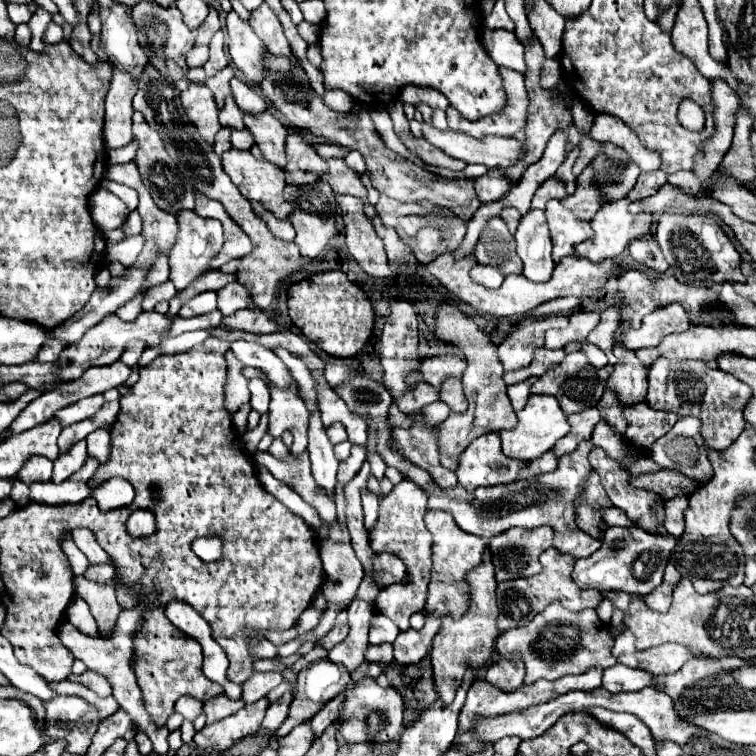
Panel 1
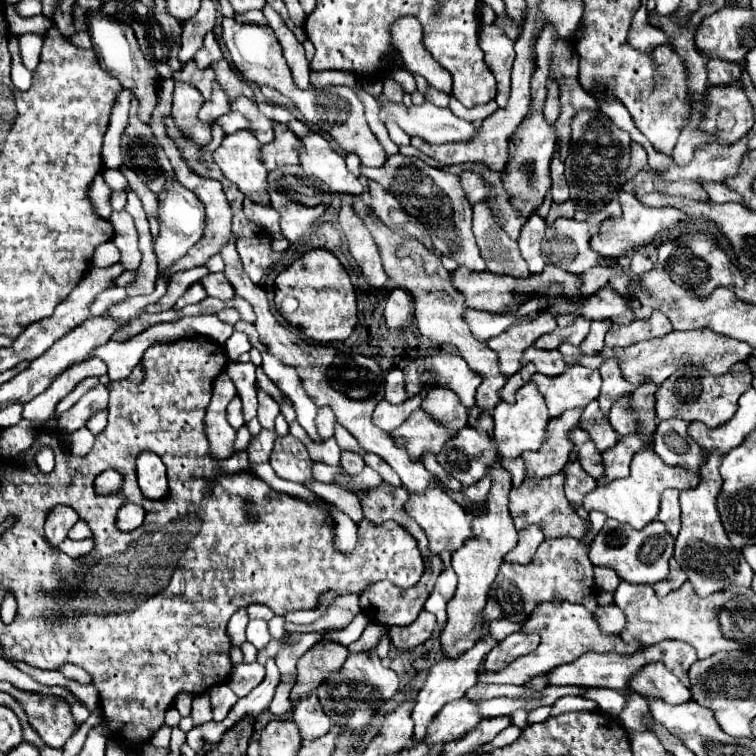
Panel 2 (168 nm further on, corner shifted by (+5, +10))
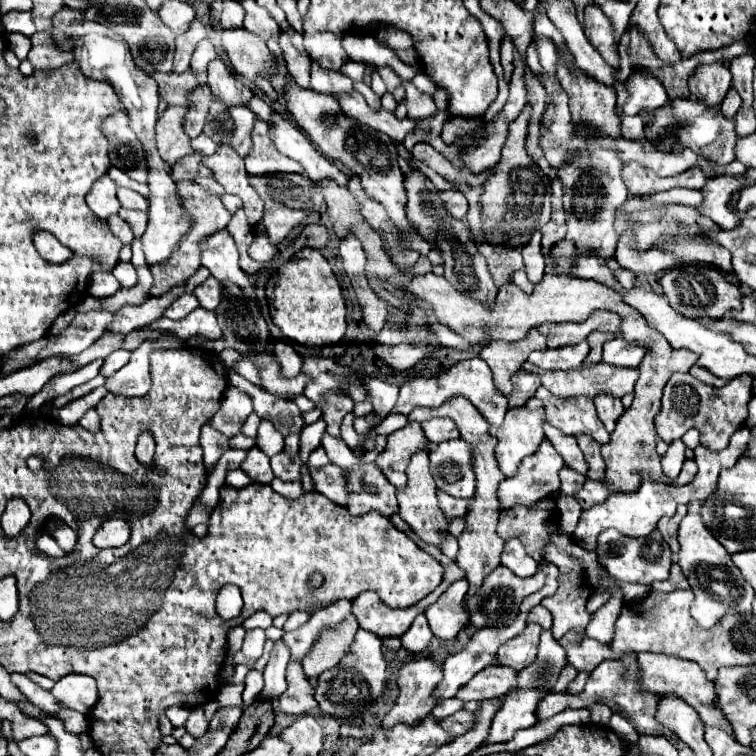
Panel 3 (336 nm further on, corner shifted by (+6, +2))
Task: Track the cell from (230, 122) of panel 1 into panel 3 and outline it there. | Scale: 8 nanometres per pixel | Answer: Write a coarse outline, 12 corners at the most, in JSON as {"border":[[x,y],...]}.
{"border":[[210,86],[192,92],[186,130],[190,138],[202,134],[212,102]]}

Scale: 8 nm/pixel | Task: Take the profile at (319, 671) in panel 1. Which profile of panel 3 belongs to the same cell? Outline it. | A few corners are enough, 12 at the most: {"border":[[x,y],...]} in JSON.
{"border":[[352,614],[324,630],[302,660],[316,680],[350,650],[358,622]]}

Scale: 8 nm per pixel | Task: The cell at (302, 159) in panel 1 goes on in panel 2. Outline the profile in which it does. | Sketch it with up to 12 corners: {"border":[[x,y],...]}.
{"border":[[285,124],[261,146],[267,170],[299,164],[299,140]]}

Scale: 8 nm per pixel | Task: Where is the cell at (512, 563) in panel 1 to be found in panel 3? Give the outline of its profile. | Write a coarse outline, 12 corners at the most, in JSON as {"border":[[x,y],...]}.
{"border":[[518,538],[506,542],[502,564],[516,576],[536,574],[536,560]]}

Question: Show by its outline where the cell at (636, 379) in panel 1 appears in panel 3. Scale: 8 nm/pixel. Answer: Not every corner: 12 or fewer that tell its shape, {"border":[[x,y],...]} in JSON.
{"border":[[612,394],[594,396],[598,416],[612,432],[620,412],[620,398]]}

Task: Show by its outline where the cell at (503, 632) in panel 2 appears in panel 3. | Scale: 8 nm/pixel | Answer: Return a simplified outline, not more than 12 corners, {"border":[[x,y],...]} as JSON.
{"border":[[544,606],[530,611],[528,621],[541,625],[552,626],[552,615]]}

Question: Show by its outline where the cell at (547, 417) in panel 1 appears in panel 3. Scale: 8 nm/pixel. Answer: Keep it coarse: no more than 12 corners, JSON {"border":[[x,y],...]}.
{"border":[[534,396],[510,408],[496,460],[514,476],[544,440],[544,406]]}

